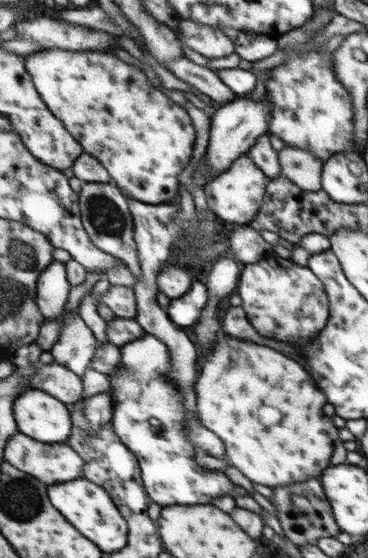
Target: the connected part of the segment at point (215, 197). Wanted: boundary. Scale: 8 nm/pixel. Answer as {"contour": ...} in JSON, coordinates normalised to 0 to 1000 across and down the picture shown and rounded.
{"contour":[[[658,278],[636,289],[628,299],[603,312],[568,324],[554,337],[554,348],[568,375],[579,378],[601,394],[644,400],[677,401],[720,358],[717,333],[731,326],[720,310],[685,289],[677,278]]]}

